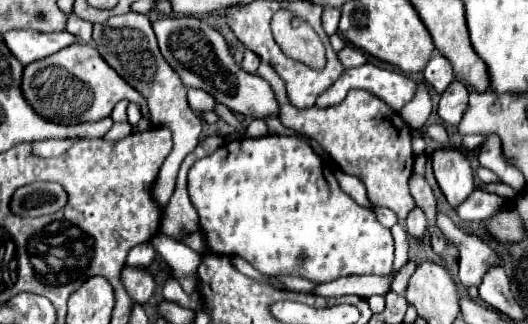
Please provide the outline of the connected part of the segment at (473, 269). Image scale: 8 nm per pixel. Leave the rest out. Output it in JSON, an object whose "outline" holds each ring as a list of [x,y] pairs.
{"outline":[[[438,210],[436,216],[438,228],[444,232],[444,236],[460,250],[460,284],[464,288],[470,286],[480,286],[484,272],[488,266],[500,264],[498,254],[490,248],[488,242],[474,234],[464,234],[444,212]]]}

